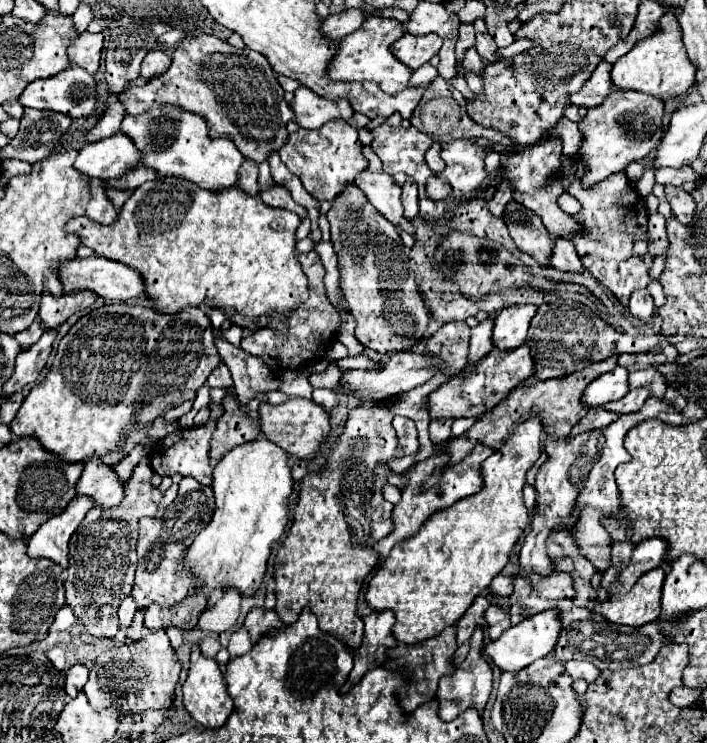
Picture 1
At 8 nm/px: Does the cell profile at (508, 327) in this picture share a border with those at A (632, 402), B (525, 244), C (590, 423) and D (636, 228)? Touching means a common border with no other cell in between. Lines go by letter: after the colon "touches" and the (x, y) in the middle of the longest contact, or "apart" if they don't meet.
A: apart
B: apart
C: apart
D: apart

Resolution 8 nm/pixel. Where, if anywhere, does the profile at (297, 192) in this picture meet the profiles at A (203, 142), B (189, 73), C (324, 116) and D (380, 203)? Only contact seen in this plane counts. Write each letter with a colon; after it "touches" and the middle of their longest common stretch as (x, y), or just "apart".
A: apart
B: touches (271, 153)
C: apart
D: apart

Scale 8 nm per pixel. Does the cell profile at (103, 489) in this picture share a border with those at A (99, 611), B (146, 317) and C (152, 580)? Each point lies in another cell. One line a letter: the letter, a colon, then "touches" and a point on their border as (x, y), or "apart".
A: touches (122, 499)
B: touches (101, 461)
C: apart

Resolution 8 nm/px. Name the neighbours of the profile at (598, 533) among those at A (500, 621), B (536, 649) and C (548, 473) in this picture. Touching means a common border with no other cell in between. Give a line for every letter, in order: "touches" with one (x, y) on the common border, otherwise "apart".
A: apart
B: apart
C: touches (574, 523)

